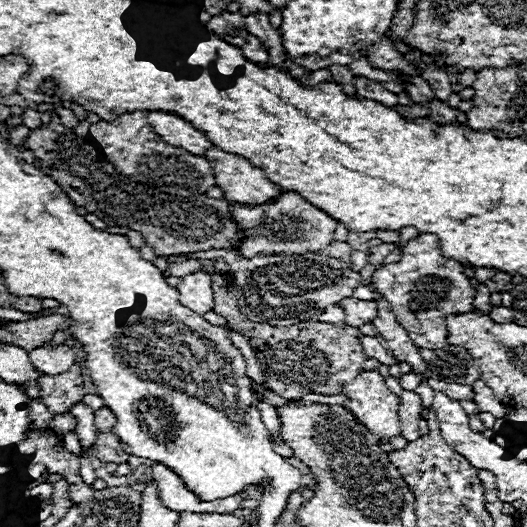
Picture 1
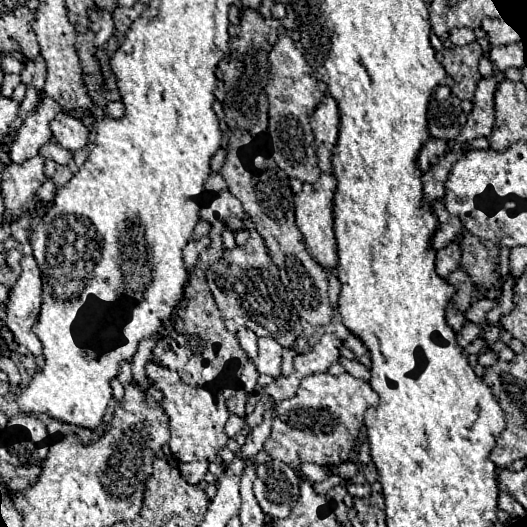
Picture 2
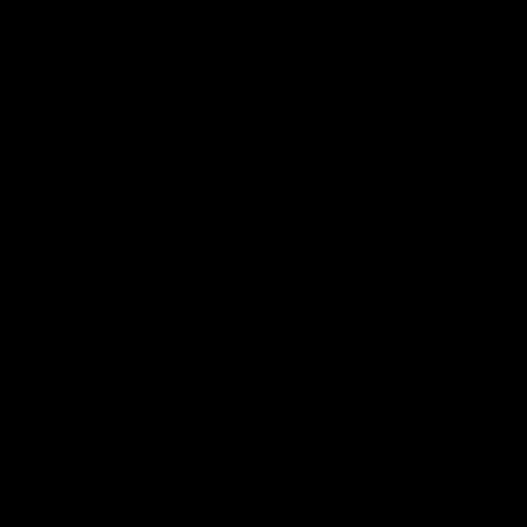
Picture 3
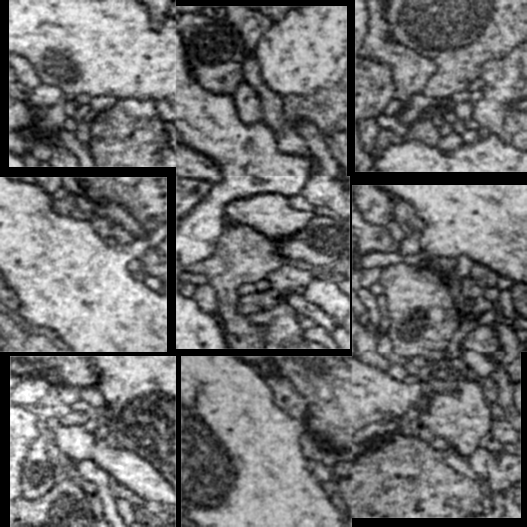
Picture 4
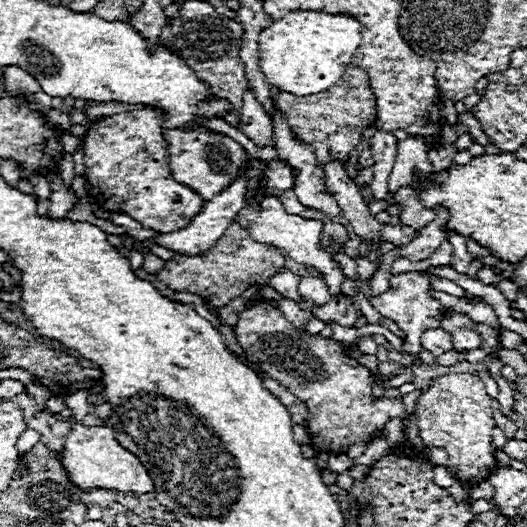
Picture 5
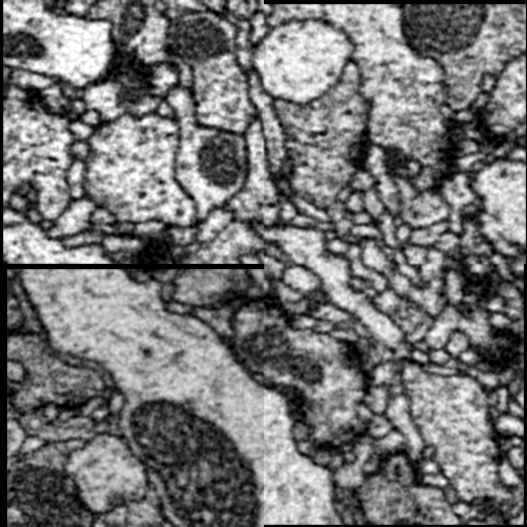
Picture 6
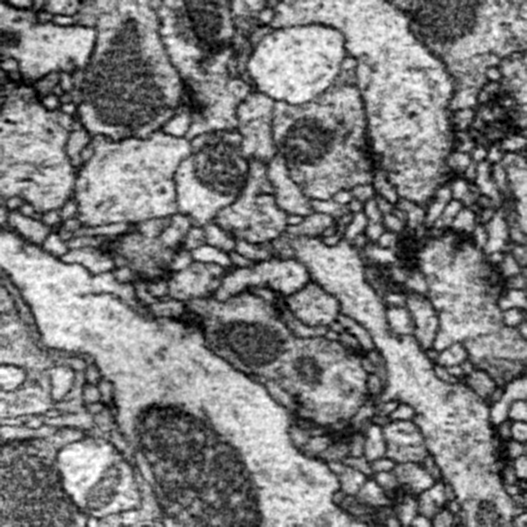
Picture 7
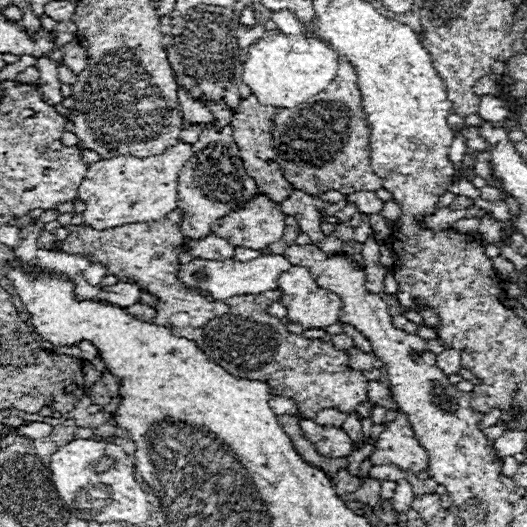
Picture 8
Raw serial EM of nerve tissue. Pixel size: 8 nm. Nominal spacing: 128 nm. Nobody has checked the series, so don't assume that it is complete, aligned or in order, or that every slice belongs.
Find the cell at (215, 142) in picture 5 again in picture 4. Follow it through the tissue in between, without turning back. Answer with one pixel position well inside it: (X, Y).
(191, 167)

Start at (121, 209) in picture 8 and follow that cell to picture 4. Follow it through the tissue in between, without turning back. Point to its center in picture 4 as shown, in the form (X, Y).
(131, 149)

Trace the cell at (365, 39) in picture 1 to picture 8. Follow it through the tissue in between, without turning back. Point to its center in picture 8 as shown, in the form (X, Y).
(284, 70)

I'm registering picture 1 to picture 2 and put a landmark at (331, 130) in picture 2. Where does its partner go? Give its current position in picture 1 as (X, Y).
(184, 137)

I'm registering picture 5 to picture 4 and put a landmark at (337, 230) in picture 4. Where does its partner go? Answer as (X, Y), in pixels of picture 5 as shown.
(339, 232)

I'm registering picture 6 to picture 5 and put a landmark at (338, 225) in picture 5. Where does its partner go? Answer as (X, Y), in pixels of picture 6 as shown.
(336, 229)

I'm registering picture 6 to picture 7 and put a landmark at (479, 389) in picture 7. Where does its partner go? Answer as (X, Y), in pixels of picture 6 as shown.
(476, 387)

